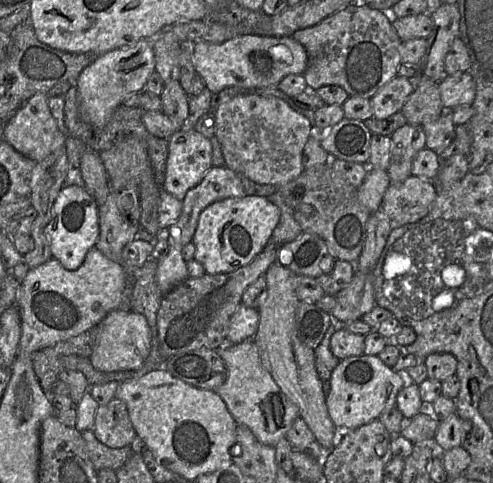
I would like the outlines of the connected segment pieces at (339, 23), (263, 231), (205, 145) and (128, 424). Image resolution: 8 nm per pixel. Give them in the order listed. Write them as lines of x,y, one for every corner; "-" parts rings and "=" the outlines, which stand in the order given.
354,2
318,24
293,33
292,37
304,46
308,63
303,73
308,87
317,90
325,85
337,85
343,88
349,97
370,99
376,92
397,75
401,64
399,48
402,43
392,25
393,17
389,12
382,12
363,3
=
261,196
232,197
214,202
200,214
192,239
196,247
194,259
211,275
236,271
265,248
280,216
280,209
=
181,128
169,138
169,155
163,189
177,199
183,200
188,190
199,184
212,166
210,139
194,129
=
118,398
98,407
92,430
101,443
111,448
129,446
136,436
127,406

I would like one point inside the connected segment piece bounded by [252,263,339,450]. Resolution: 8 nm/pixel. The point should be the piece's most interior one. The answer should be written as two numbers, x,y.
291,363

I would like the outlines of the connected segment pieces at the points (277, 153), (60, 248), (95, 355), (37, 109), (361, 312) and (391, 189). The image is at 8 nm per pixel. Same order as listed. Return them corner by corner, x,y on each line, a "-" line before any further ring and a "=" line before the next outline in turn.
237,95
222,103
215,114
215,136
221,149
229,151
242,165
242,175
259,183
281,186
304,171
304,147
313,135
310,121
274,96
=
76,185
64,186
51,208
50,220
44,229
52,258
69,271
78,269
99,237
99,207
91,194
=
113,310
98,323
90,360
103,372
139,369
151,350
151,330
144,315
135,311
=
40,92
22,105
2,130
2,140
35,163
44,160
65,145
66,136
59,130
48,106
48,94
=
355,270
351,282
336,295
332,319
341,323
362,320
375,306
374,275
=
410,175
399,184
390,184
383,195
379,208
388,216
393,227
415,223
425,217
437,196
435,181

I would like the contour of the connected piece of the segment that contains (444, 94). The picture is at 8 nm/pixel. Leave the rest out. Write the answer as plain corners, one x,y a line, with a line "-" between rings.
469,72
446,75
438,87
444,109
472,105
475,99
476,85

